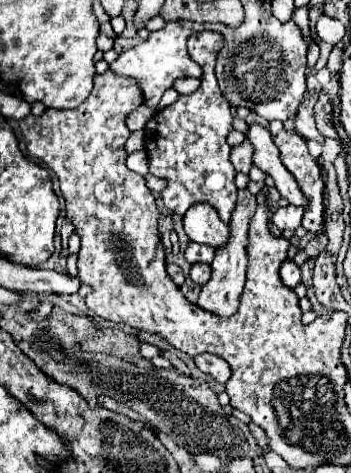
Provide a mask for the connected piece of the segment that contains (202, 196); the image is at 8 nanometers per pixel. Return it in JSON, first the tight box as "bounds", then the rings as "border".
{"bounds":[144,31,238,221],"border":[[[214,31],[194,33],[188,39],[190,57],[202,67],[202,83],[194,93],[180,95],[178,101],[158,111],[146,123],[144,133],[150,173],[166,181],[166,187],[160,191],[164,205],[183,216],[194,203],[208,203],[216,207],[222,221],[230,221],[238,189],[234,185],[236,169],[230,163],[232,149],[226,143],[226,135],[232,131],[232,107],[222,97],[214,75],[216,55],[222,45],[222,35]]]}

